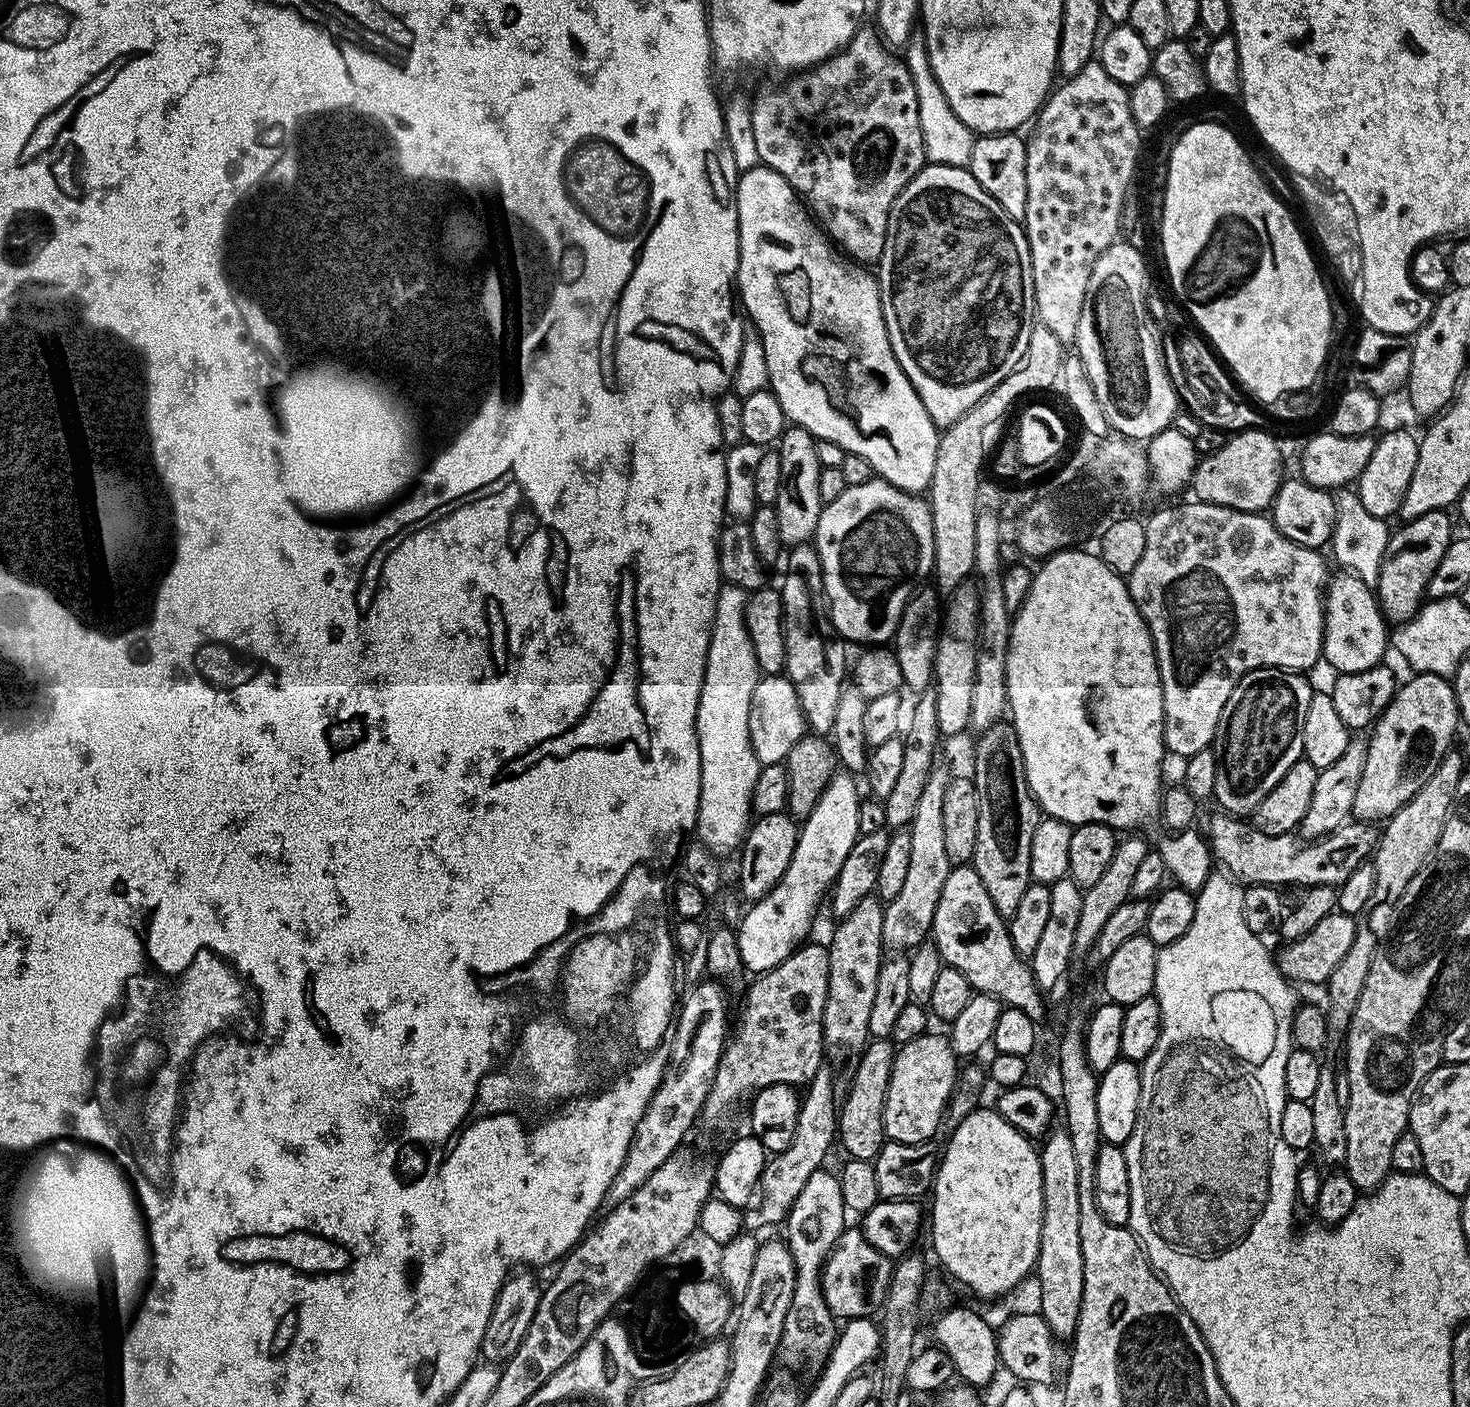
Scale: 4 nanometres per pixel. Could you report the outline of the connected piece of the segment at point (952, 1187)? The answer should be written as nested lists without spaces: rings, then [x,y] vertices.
[[[977,1107],[956,1128],[951,1129],[948,1149],[942,1152],[938,1160],[936,1179],[931,1189],[932,1196],[932,1248],[945,1268],[958,1280],[973,1288],[980,1296],[1000,1296],[1011,1290],[1015,1284],[1024,1280],[1024,1275],[1031,1273],[1036,1266],[1036,1259],[1040,1253],[1040,1235],[1042,1234],[1042,1218],[1044,1217],[1044,1171],[1040,1165],[1040,1152],[1033,1141],[1020,1132],[1010,1122],[1006,1121],[991,1107]]]

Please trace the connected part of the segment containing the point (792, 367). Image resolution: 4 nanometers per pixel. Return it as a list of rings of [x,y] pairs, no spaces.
[[[757,166],[739,173],[736,181],[736,209],[738,210],[738,234],[740,235],[740,265],[736,271],[735,282],[735,287],[738,289],[738,300],[742,308],[742,303],[744,303],[750,324],[750,319],[752,319],[751,327],[762,338],[762,350],[766,350],[768,388],[781,403],[785,417],[793,425],[803,427],[816,440],[829,440],[836,443],[845,454],[866,458],[866,462],[879,479],[890,482],[903,492],[927,493],[928,483],[934,474],[934,458],[938,450],[940,432],[938,426],[926,414],[926,406],[922,406],[922,398],[918,398],[910,378],[906,378],[902,366],[898,366],[898,358],[894,358],[894,350],[890,346],[890,338],[882,314],[879,279],[873,273],[871,276],[868,273],[871,271],[867,267],[853,262],[847,255],[841,254],[833,247],[829,237],[825,235],[819,223],[813,219],[809,209],[805,207],[790,186],[790,182],[786,182],[786,178],[782,178],[782,174],[778,174],[772,168]]]

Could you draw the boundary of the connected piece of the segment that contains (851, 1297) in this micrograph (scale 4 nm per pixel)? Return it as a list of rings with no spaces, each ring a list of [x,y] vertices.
[[[848,1226],[824,1263],[822,1281],[825,1301],[833,1317],[868,1318],[879,1309],[891,1286],[893,1261],[867,1241],[859,1227]]]

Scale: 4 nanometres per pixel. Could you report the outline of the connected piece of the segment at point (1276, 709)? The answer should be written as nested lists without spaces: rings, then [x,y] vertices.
[[[1253,668],[1232,684],[1210,745],[1216,759],[1216,771],[1210,776],[1212,792],[1230,816],[1251,817],[1282,774],[1303,757],[1302,722],[1314,691],[1304,676],[1296,670]]]

